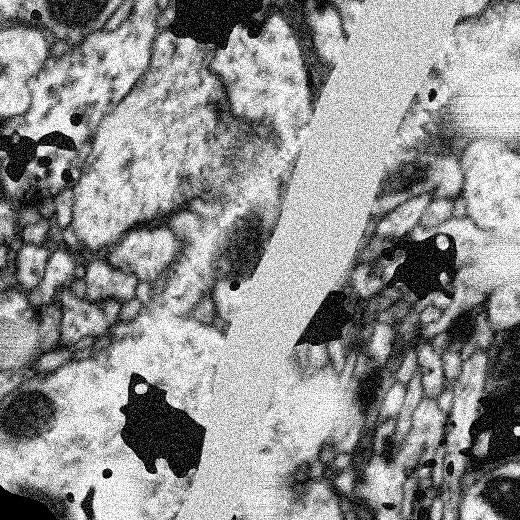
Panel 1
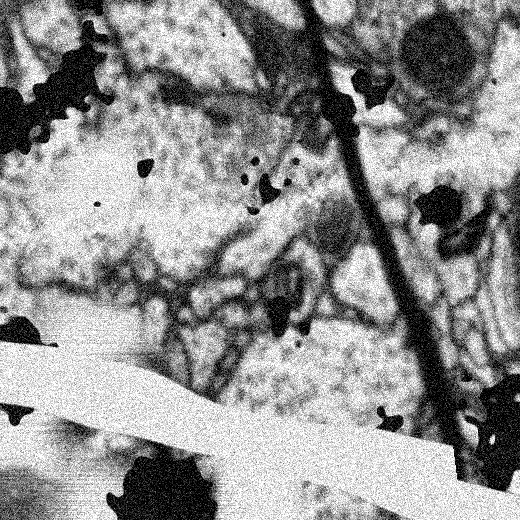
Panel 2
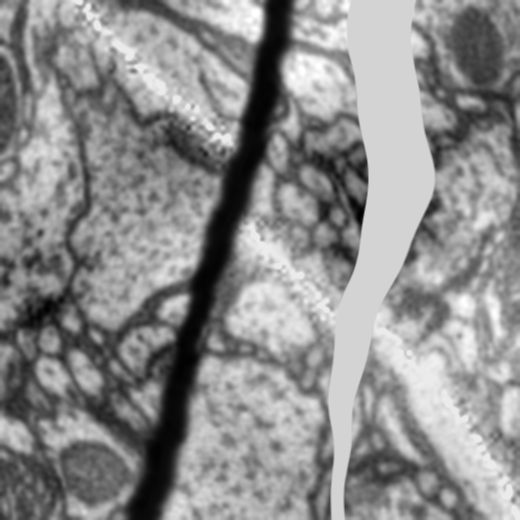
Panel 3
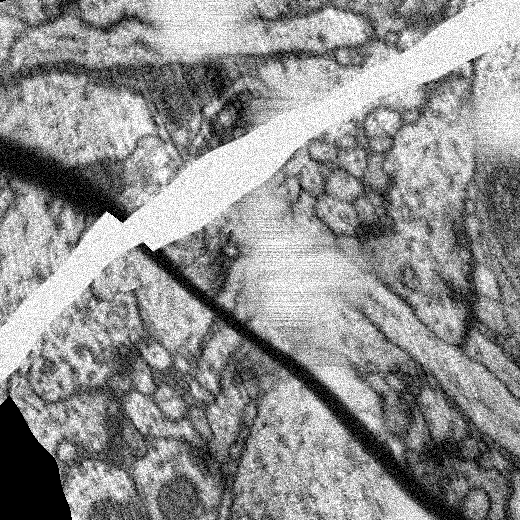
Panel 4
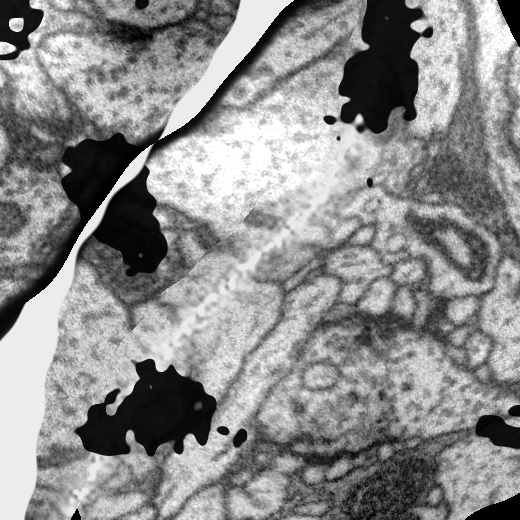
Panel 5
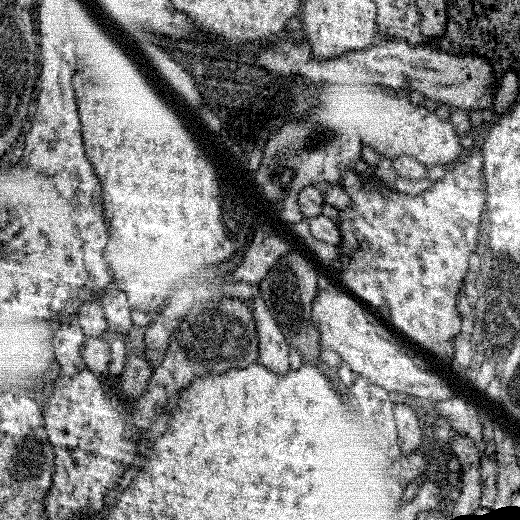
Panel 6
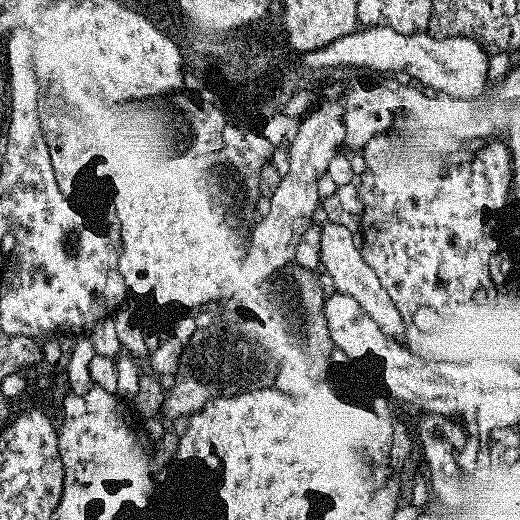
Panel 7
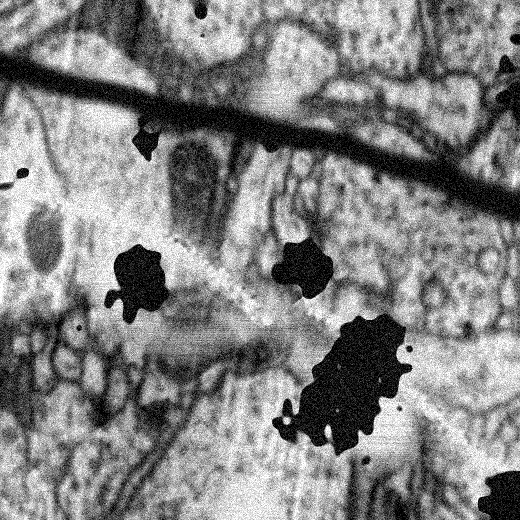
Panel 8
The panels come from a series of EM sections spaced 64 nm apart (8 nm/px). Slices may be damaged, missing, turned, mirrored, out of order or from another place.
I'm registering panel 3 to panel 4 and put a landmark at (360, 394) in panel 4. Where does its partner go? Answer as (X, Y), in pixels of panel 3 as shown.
(286, 399)

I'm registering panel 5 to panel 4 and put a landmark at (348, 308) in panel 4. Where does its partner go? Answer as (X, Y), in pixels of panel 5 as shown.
(270, 313)

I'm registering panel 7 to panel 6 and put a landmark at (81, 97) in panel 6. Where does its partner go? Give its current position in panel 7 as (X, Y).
(50, 127)

